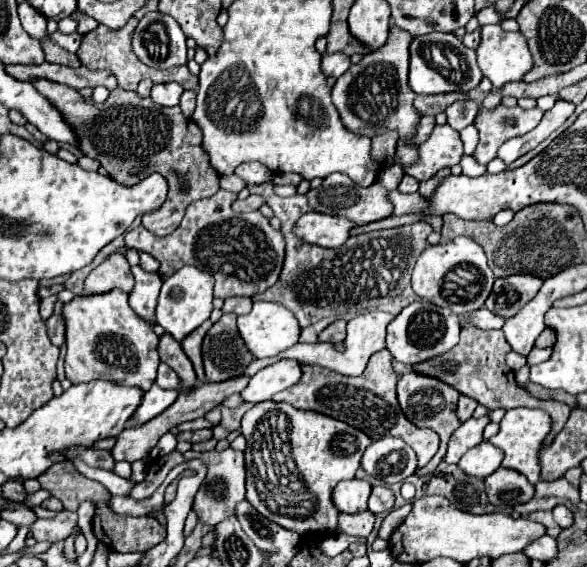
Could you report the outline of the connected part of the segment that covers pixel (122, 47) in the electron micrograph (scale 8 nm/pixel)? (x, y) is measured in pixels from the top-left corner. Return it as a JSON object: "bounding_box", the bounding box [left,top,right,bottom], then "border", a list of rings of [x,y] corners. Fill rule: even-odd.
{"bounding_box":[78,18,198,90],"border":[[[130,18],[122,28],[112,30],[106,26],[98,26],[94,30],[90,30],[88,34],[82,34],[82,44],[78,48],[78,58],[82,62],[82,66],[86,66],[88,70],[110,70],[116,80],[118,80],[118,88],[122,90],[136,90],[138,82],[142,78],[150,78],[154,84],[162,84],[162,82],[178,82],[184,86],[184,90],[194,90],[198,86],[198,78],[194,74],[190,74],[188,66],[172,66],[170,70],[156,70],[146,66],[144,62],[140,62],[134,54],[132,54],[132,30],[136,28],[136,18]]]}

